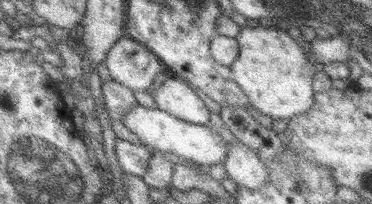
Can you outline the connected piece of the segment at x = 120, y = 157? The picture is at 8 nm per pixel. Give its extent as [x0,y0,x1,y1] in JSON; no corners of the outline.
[114,138,151,178]

